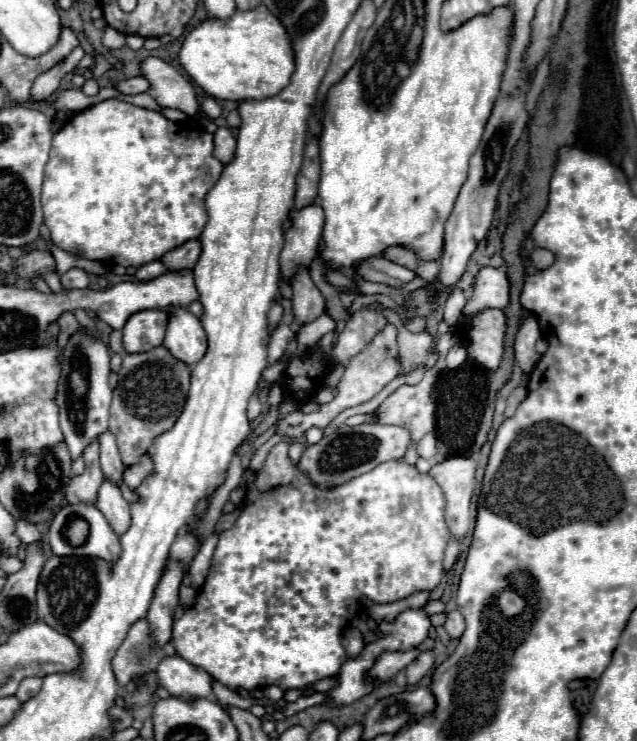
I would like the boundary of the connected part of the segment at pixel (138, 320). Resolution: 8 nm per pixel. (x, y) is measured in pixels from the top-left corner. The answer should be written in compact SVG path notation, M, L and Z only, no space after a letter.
M144 310L130 316L122 330L124 350L128 354L138 354L162 346L168 318L170 318L168 310Z

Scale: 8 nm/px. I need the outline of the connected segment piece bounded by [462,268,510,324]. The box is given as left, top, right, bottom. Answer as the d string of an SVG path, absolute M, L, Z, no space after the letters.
M482 268L474 282L474 292L464 306L464 322L482 308L506 308L510 302L510 280L506 268Z

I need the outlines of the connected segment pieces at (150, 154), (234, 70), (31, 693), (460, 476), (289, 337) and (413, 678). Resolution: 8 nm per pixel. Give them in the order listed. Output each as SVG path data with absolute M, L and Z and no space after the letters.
M108 98L70 116L54 134L44 176L44 220L54 244L66 252L82 252L88 260L142 266L184 242L198 238L208 222L204 198L214 188L224 166L214 156L212 134L180 130L158 110L148 110Z
M260 4L250 12L238 10L228 22L206 18L186 36L180 64L206 94L218 100L264 100L290 84L294 72L292 38L282 22Z
M30 676L30 678L24 678L18 686L18 692L16 692L16 698L20 702L26 702L30 698L34 698L38 692L40 692L40 686L42 686L42 678L40 676Z
M452 456L430 470L430 476L438 482L446 496L446 524L452 538L462 540L472 526L470 500L476 488L474 478L476 464L470 458Z
M284 300L284 320L282 324L272 332L272 338L270 338L270 344L268 344L268 364L274 366L288 350L288 344L294 340L294 332L290 330L290 324L292 324L292 304L290 300Z
M422 652L412 664L408 664L406 668L406 678L408 684L418 684L430 670L434 664L434 654L432 652Z

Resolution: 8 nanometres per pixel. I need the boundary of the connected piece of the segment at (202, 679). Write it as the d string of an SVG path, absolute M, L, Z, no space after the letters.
M166 656L158 664L156 674L160 686L164 686L174 698L194 702L212 696L212 676L204 668L192 666L180 656Z

